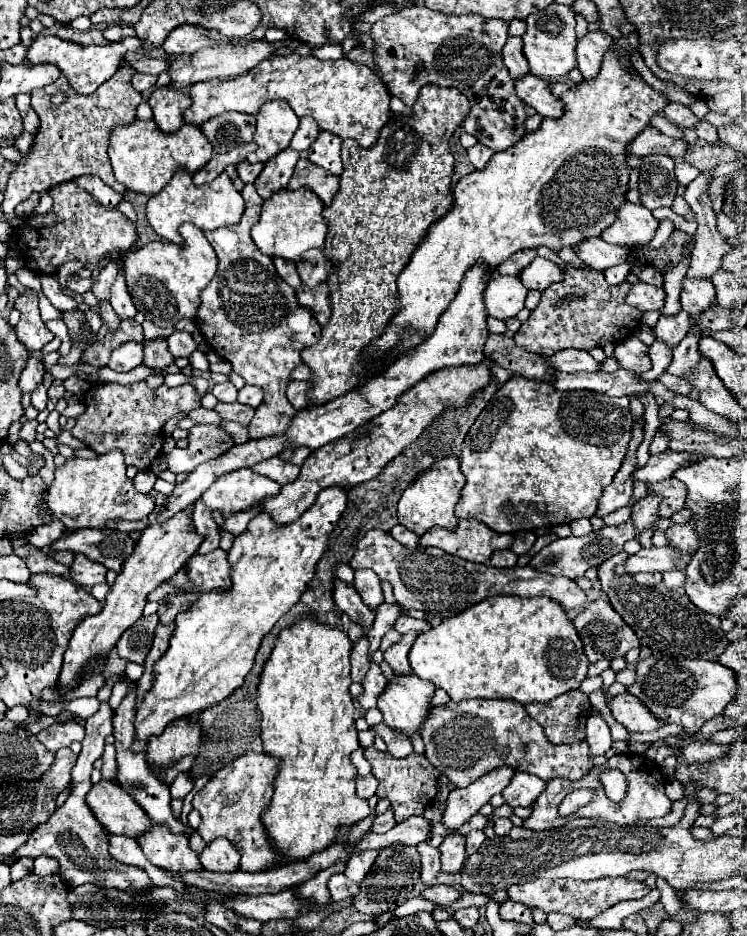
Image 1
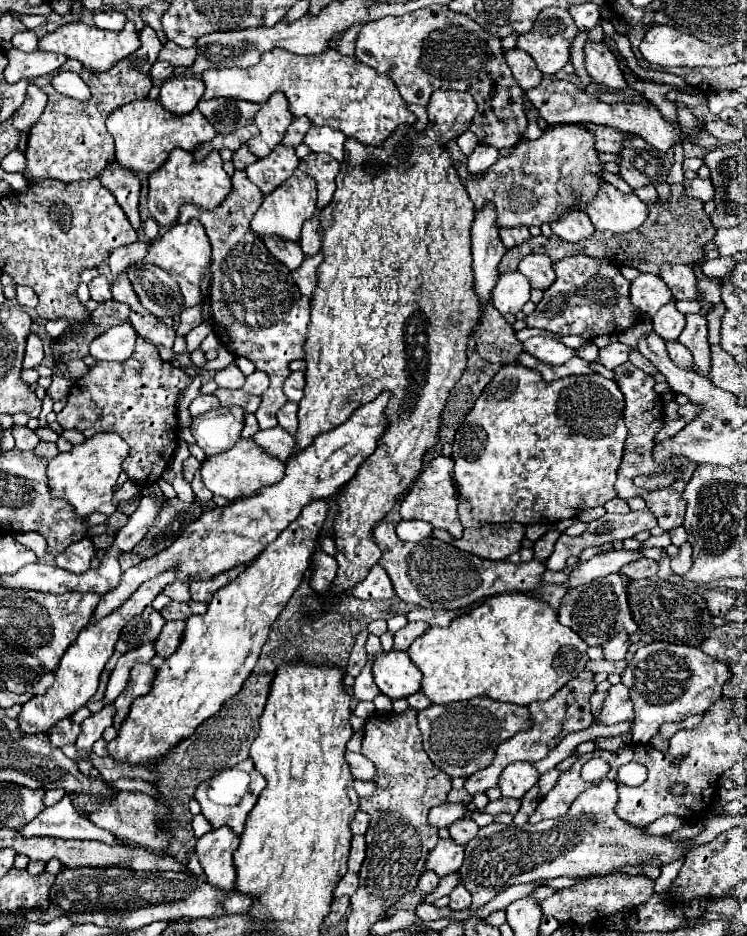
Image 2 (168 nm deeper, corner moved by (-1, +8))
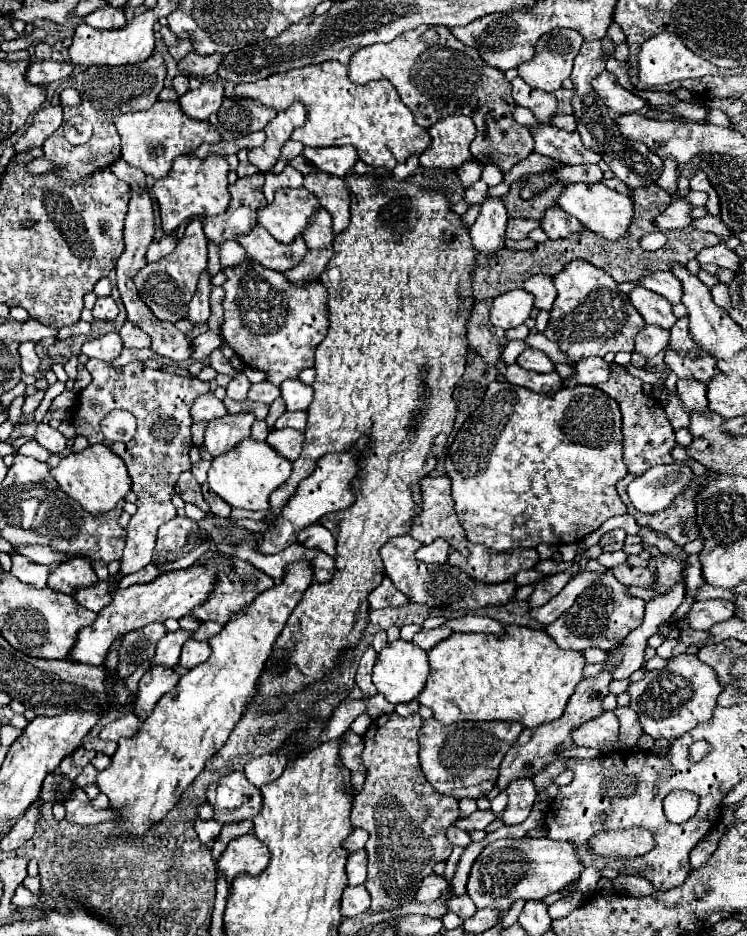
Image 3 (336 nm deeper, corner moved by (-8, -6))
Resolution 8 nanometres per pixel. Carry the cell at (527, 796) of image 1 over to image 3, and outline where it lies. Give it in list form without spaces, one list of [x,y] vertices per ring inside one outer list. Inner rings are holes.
[[[515,778],[515,780],[507,786],[507,794],[509,794],[509,804],[507,804],[501,820],[503,820],[507,826],[521,824],[521,822],[529,816],[531,806],[533,806],[535,796],[537,796],[533,778]]]

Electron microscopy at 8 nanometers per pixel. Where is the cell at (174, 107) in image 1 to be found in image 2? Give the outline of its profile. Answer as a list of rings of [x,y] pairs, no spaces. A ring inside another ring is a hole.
[[[172,76],[162,82],[160,86],[160,102],[164,110],[170,114],[188,114],[196,108],[204,94],[204,86],[200,78],[186,78],[186,76]]]

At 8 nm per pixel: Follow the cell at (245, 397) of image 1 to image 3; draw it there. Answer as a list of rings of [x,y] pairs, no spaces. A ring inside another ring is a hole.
[[[259,382],[259,384],[253,384],[247,398],[249,400],[257,400],[257,402],[265,402],[265,404],[271,404],[275,398],[279,398],[279,388],[271,382]]]

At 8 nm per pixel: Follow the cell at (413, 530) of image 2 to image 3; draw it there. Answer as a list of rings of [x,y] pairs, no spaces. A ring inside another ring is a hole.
[[[435,540],[433,544],[427,544],[421,550],[417,550],[417,558],[429,564],[443,564],[447,562],[447,556],[449,556],[449,544],[443,540]]]

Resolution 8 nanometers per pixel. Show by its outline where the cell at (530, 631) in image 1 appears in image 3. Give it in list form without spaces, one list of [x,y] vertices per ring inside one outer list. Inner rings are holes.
[[[509,626],[513,632],[509,636],[493,636],[493,634],[451,634],[435,648],[429,650],[429,668],[431,674],[427,678],[425,688],[417,696],[417,700],[433,710],[433,718],[441,724],[453,724],[463,720],[503,720],[503,722],[521,722],[525,728],[537,728],[545,722],[557,720],[569,696],[575,692],[581,682],[581,670],[585,666],[585,658],[581,652],[561,650],[553,644],[553,638],[543,630],[531,630],[523,626]]]

